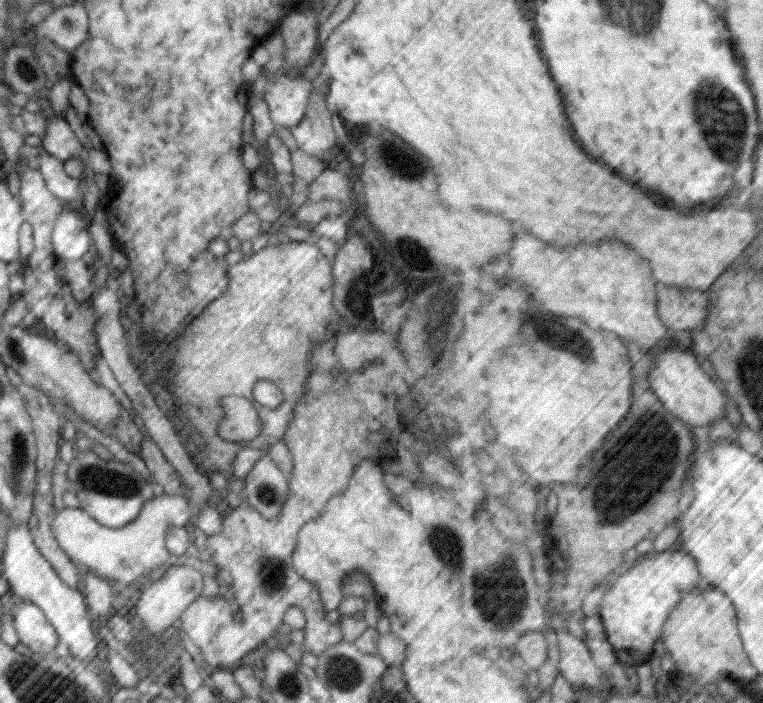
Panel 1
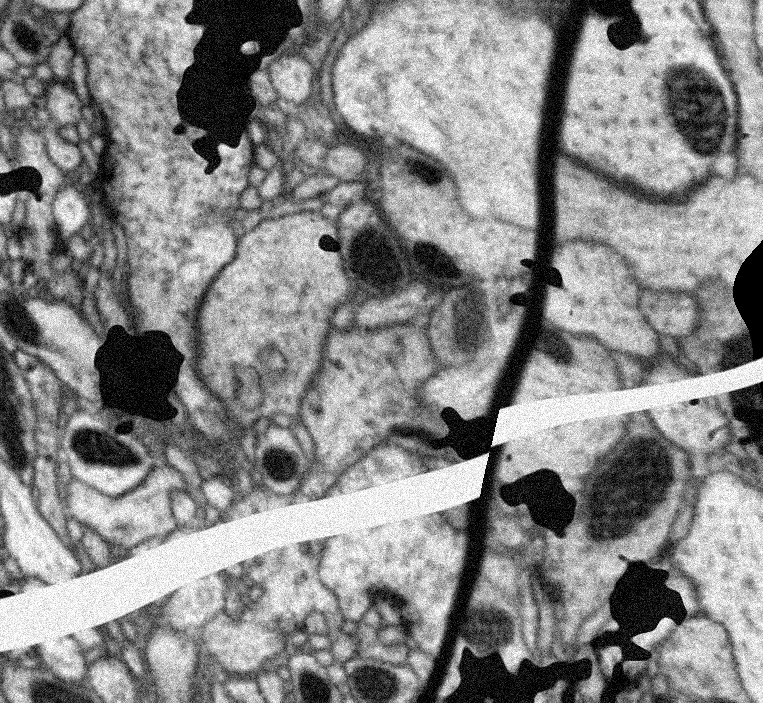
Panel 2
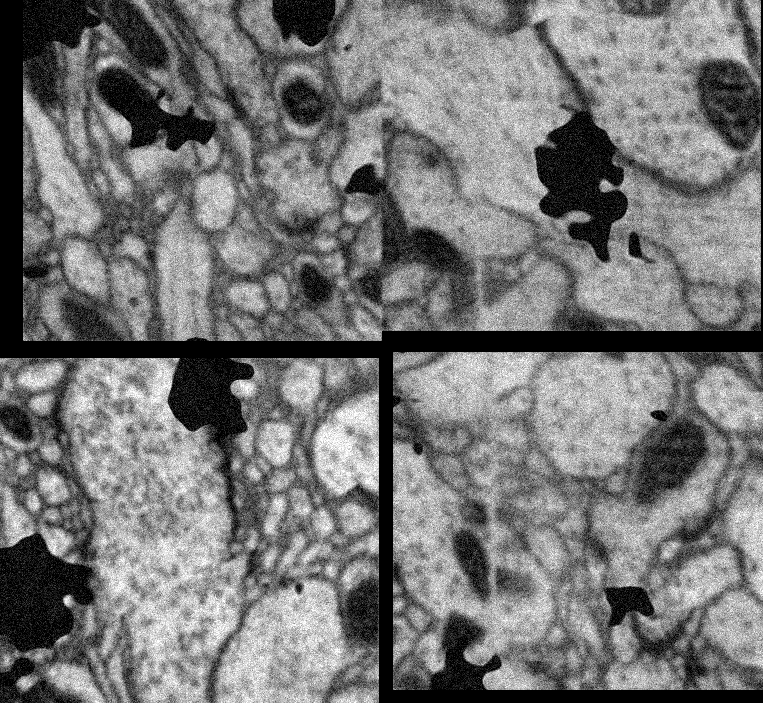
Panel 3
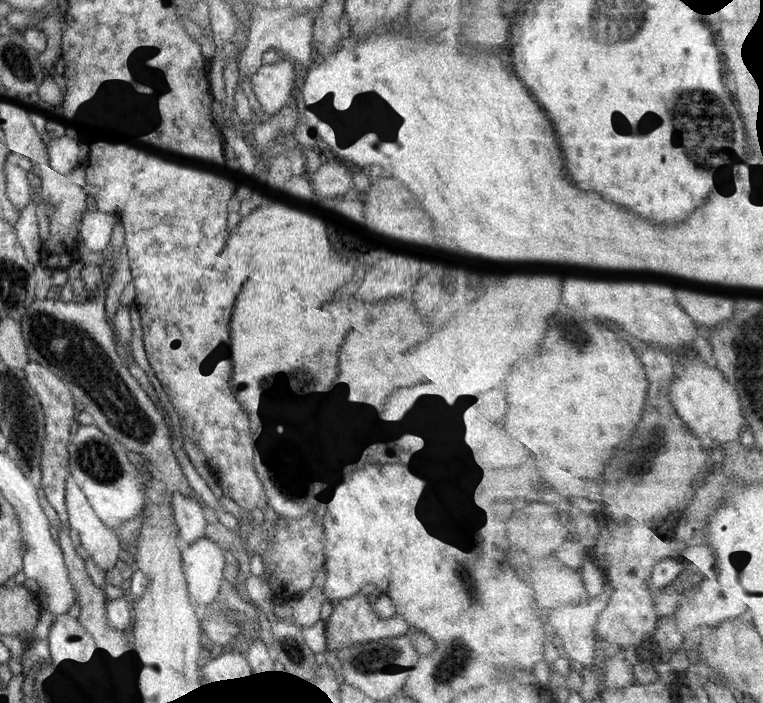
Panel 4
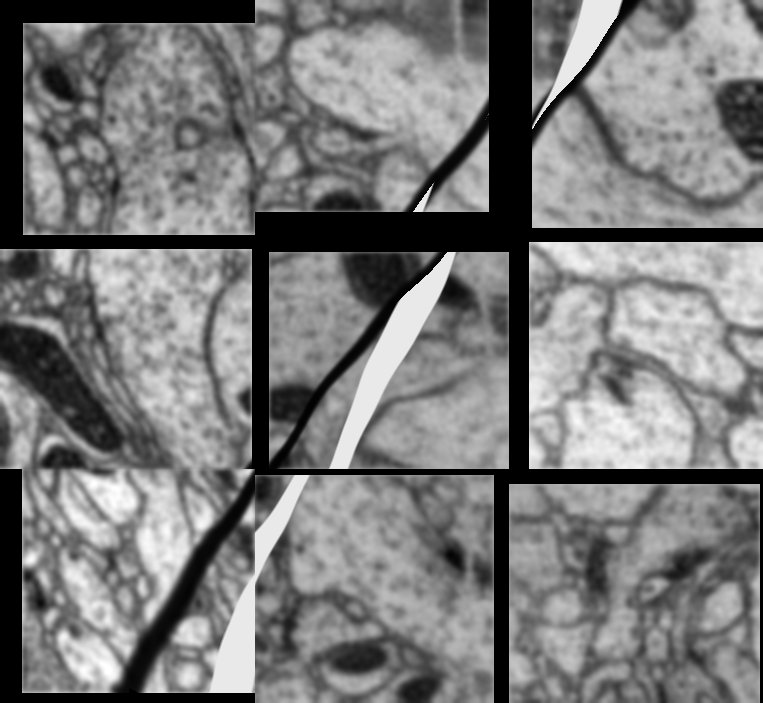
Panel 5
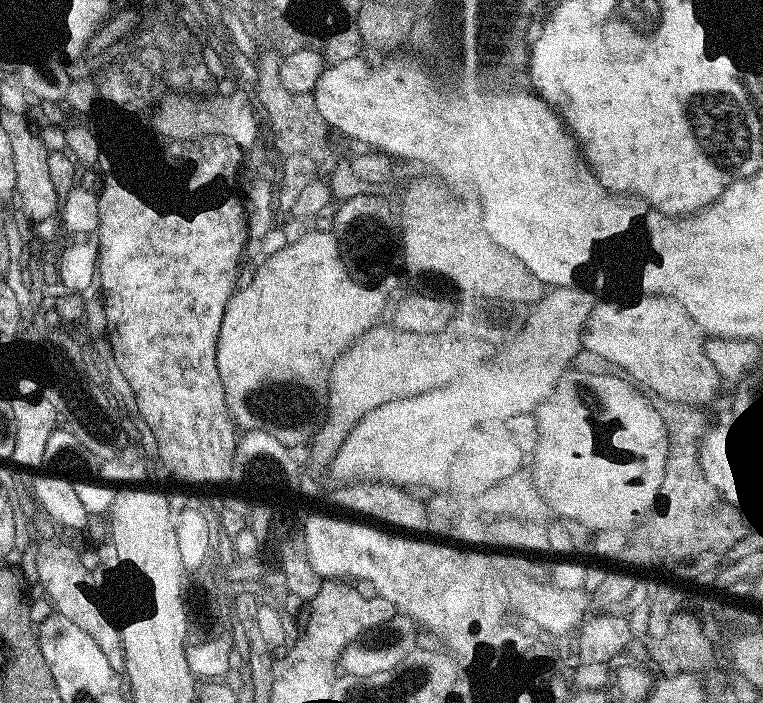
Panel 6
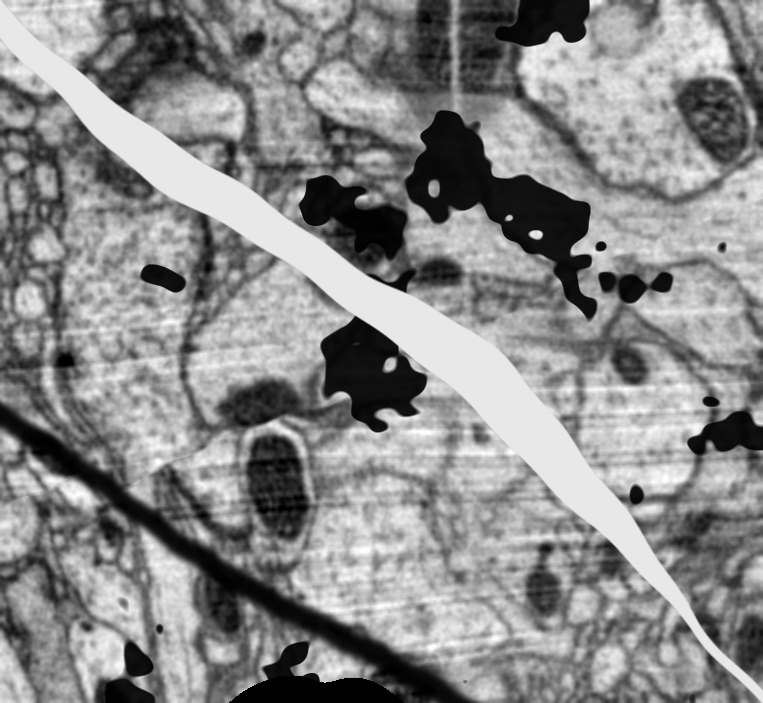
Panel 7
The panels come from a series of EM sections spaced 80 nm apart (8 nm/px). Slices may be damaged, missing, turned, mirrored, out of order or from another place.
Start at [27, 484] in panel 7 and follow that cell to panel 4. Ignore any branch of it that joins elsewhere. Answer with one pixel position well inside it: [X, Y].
[102, 546]

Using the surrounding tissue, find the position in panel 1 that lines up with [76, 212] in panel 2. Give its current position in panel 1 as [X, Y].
[78, 246]

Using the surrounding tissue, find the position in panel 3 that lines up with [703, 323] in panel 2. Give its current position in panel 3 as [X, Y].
[733, 310]

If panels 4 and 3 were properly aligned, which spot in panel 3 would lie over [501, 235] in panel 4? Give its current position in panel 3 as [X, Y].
[532, 191]

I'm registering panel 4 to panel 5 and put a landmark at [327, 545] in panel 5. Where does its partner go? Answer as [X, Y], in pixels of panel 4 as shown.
[361, 545]

